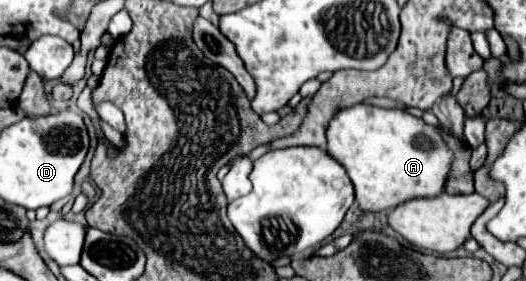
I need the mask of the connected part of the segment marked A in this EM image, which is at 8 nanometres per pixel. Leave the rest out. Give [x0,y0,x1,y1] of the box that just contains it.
[326,103,452,211]

